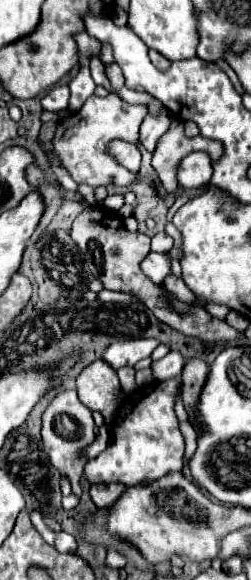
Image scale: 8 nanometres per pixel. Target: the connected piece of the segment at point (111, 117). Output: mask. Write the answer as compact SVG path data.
M90 96L84 106L66 116L62 122L58 122L56 128L56 136L54 136L54 150L62 162L62 166L72 174L74 182L84 182L92 188L98 186L108 186L108 184L116 184L116 186L128 186L130 182L134 182L136 174L126 170L124 166L116 164L112 160L112 156L106 154L106 134L102 132L118 132L118 138L126 138L136 142L138 140L138 128L146 116L148 108L146 106L136 106L136 104L128 104L124 100L120 100L118 96Z

